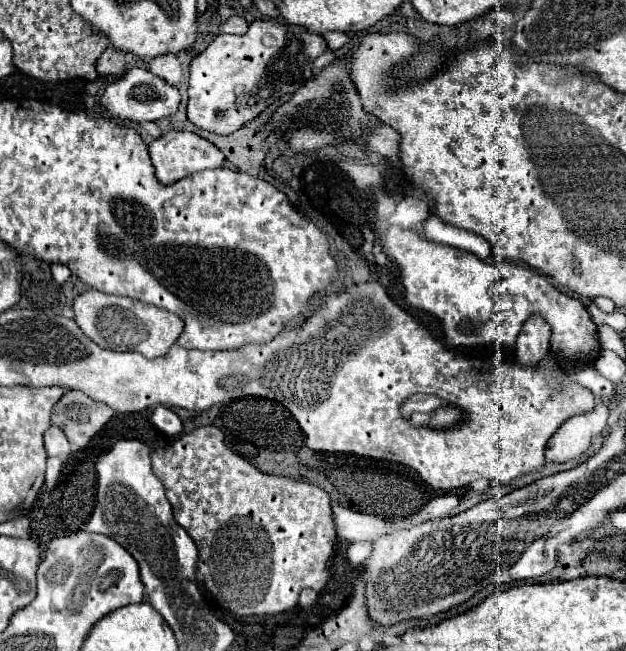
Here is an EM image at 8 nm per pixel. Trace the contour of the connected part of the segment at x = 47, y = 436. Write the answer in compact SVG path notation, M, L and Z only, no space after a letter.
M50 425L50 429L44 433L44 447L50 457L60 457L60 459L70 457L70 443L56 425Z

